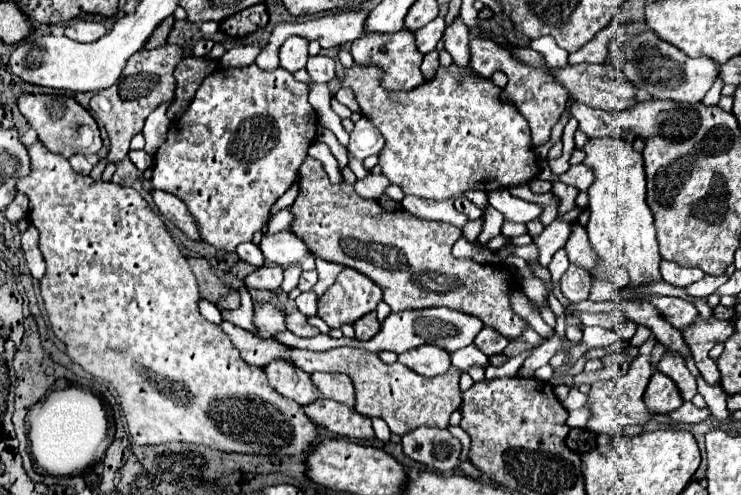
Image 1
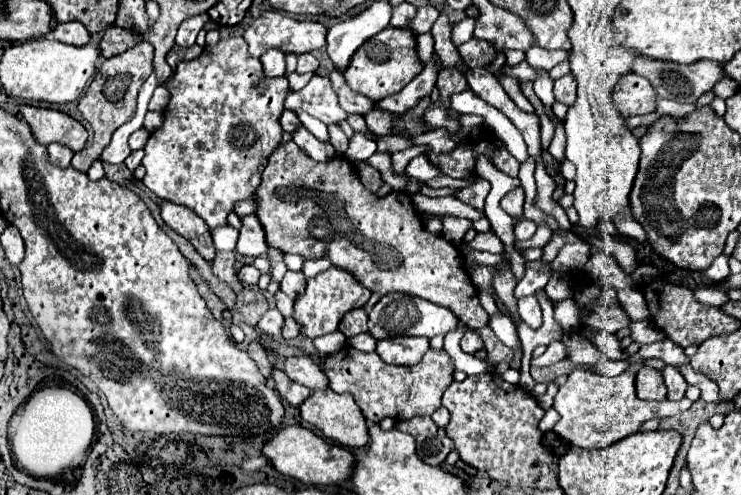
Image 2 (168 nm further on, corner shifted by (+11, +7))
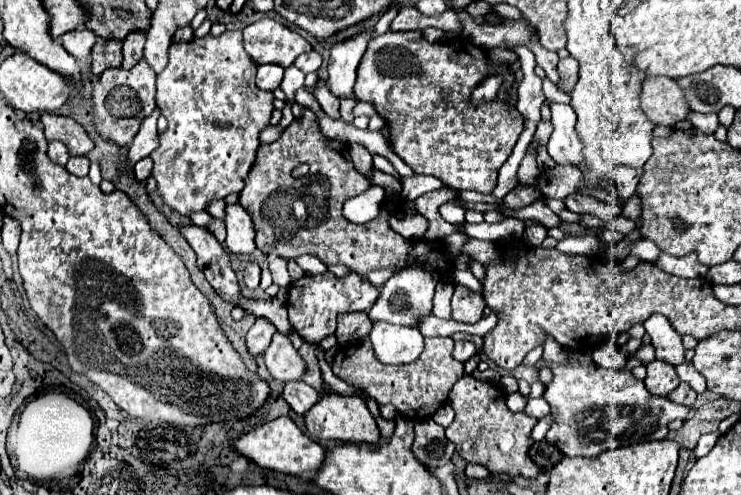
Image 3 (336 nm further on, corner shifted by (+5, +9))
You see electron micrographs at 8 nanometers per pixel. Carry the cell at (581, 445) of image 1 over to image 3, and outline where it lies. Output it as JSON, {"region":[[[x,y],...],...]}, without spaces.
{"region":[[[538,441],[532,449],[530,449],[530,457],[540,465],[544,467],[546,471],[556,465],[560,459],[562,459],[562,451],[554,445],[554,443],[548,443],[548,441]]]}

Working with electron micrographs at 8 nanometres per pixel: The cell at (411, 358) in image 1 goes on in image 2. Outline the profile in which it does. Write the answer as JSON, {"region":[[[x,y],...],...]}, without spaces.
{"region":[[[394,337],[376,341],[376,353],[388,365],[416,365],[430,349],[426,337]]]}

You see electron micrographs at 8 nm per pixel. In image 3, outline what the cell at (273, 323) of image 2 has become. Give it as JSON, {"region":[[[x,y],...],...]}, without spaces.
{"region":[[[258,317],[256,323],[252,325],[252,329],[246,333],[246,345],[250,349],[252,355],[258,355],[262,353],[268,345],[270,345],[270,339],[274,337],[278,329],[274,329],[274,325],[264,317]]]}

